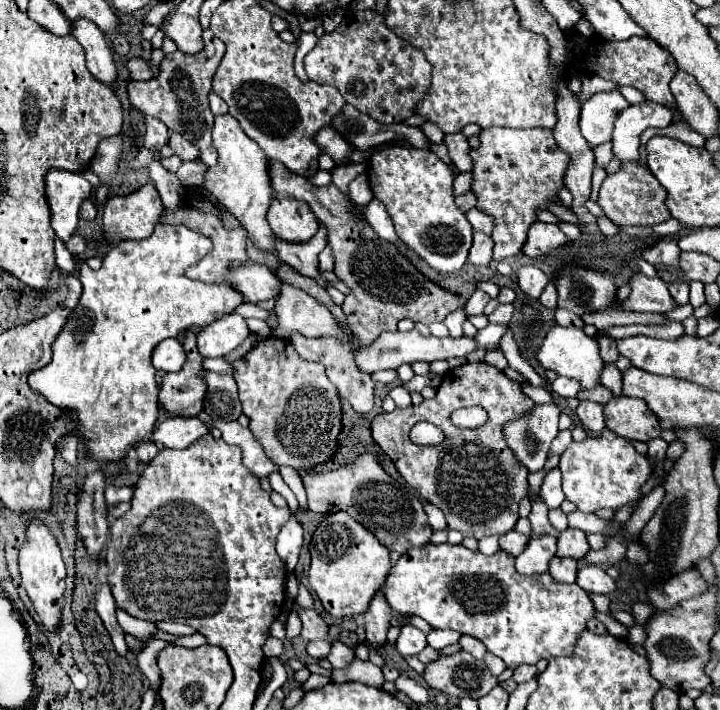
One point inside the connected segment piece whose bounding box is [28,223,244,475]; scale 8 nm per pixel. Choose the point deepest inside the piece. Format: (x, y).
(100, 369)

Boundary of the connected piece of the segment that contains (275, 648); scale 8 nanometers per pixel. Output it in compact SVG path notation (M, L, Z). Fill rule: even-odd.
M268 639L266 645L262 647L262 651L264 651L266 657L278 657L278 655L284 651L284 647L282 647L282 641L278 641L278 639Z

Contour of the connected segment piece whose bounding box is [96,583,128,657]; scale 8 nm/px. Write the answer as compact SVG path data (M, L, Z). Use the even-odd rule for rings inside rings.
M108 583L102 585L100 593L96 595L96 611L98 611L98 615L102 617L104 627L106 627L106 631L108 631L110 637L112 637L112 643L114 643L116 653L122 655L122 657L126 657L128 645L126 645L126 641L124 641L124 631L120 629L120 625L118 625L118 621L116 621L116 603L114 603L114 597L112 597L112 593L110 593L110 585L108 585Z

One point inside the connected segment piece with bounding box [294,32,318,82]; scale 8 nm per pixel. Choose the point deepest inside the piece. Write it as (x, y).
(307, 39)

